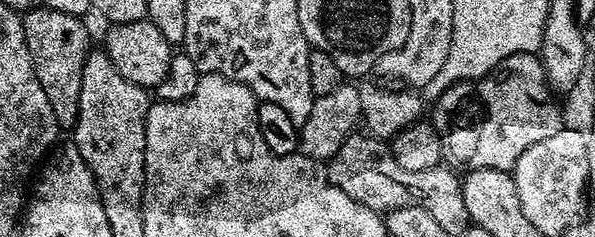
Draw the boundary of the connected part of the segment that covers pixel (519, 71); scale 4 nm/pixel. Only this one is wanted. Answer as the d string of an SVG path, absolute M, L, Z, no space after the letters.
M519 52L506 58L495 74L480 76L477 80L459 80L431 105L430 123L441 143L443 163L456 170L489 168L511 172L518 158L522 158L522 154L526 154L530 146L543 142L545 138L551 138L564 127L561 105L552 95L554 92L544 73L541 57L534 52Z

